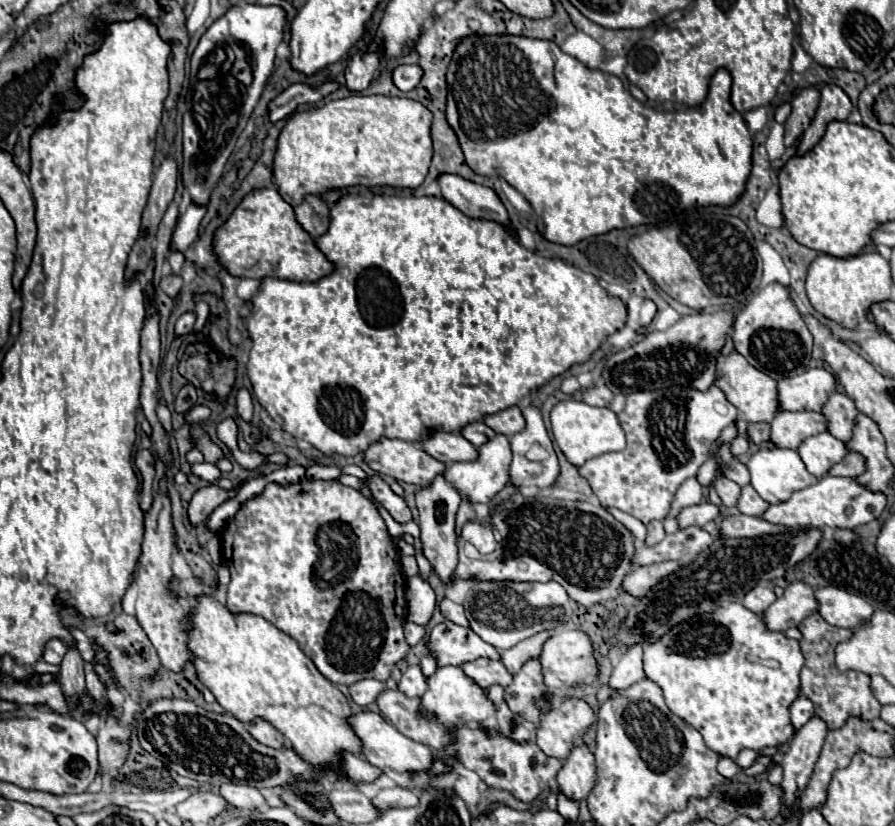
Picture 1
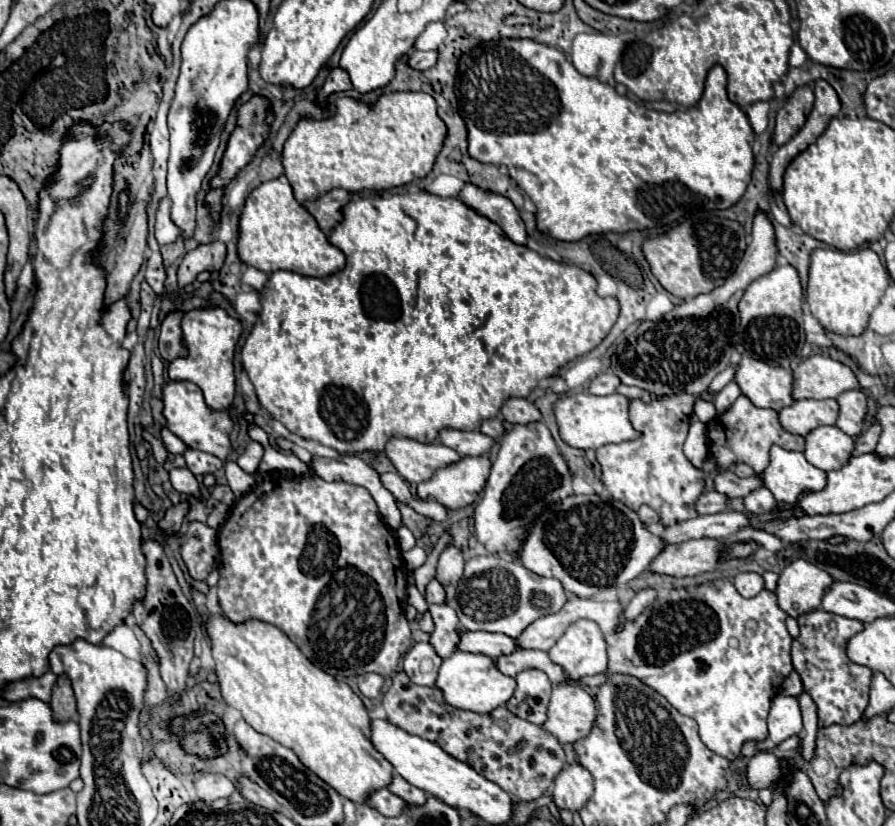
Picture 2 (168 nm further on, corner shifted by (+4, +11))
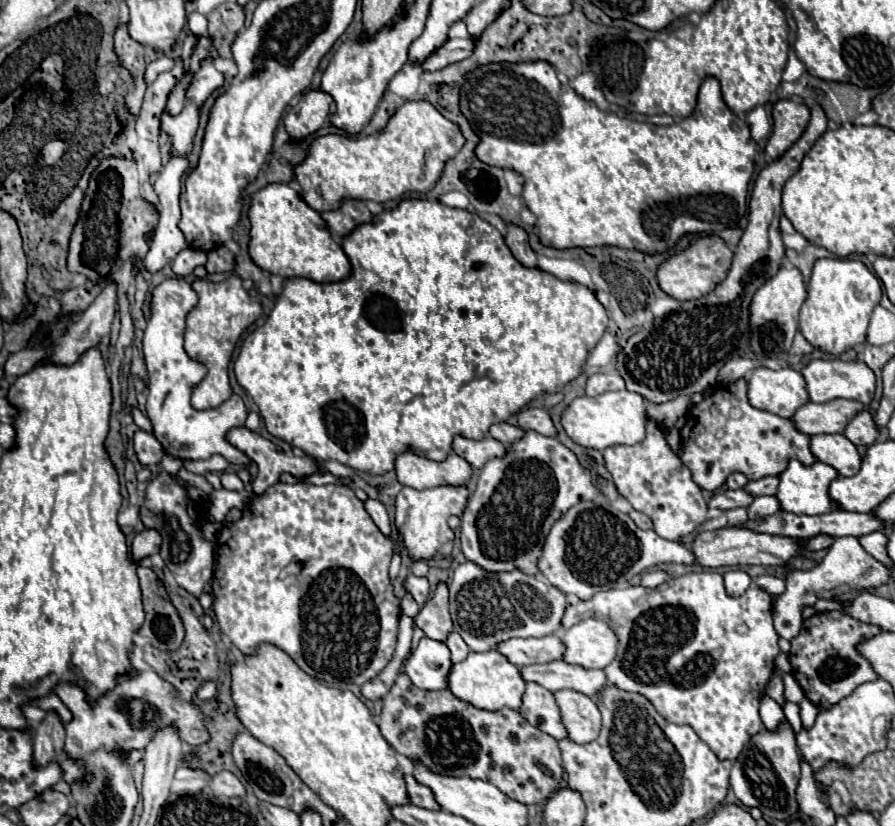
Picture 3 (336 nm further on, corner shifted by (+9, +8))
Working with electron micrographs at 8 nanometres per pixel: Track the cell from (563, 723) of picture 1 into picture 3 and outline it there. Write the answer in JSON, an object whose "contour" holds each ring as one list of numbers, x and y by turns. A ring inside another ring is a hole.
{"contour":[[558,690,554,694,554,700,560,708,562,724,566,726,568,738,572,742,584,744,598,738,600,710,588,696,574,690]]}

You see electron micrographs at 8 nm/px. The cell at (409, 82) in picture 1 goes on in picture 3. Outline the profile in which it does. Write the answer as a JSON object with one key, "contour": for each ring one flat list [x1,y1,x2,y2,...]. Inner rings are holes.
{"contour":[[454,38,454,40,446,40,440,48,436,48,422,64,420,68,424,72,434,72,434,70,442,70,444,66,452,64,452,62,460,62,464,58,468,58,474,50,474,40,472,38,466,38,466,40,460,40,460,38]]}

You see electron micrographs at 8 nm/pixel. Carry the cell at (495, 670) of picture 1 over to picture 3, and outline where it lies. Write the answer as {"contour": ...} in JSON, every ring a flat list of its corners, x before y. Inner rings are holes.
{"contour":[[564,660,522,666,520,674,526,682,540,682,550,692,576,690,586,696,594,696,606,684,604,670,584,670,582,666,572,666]]}

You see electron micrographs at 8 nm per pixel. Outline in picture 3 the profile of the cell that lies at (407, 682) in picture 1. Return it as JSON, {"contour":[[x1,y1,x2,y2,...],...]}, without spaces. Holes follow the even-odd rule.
{"contour":[[424,636,404,662,404,672,410,682,422,690,442,690,446,688,444,678,450,666,450,650,446,644]]}

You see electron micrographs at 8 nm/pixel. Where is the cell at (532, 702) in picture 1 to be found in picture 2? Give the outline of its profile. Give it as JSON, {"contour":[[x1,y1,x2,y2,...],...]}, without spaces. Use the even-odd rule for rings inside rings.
{"contour":[[527,669,517,677,517,689,507,707,517,717,543,725,547,719,547,705,551,697,551,681,539,669]]}

